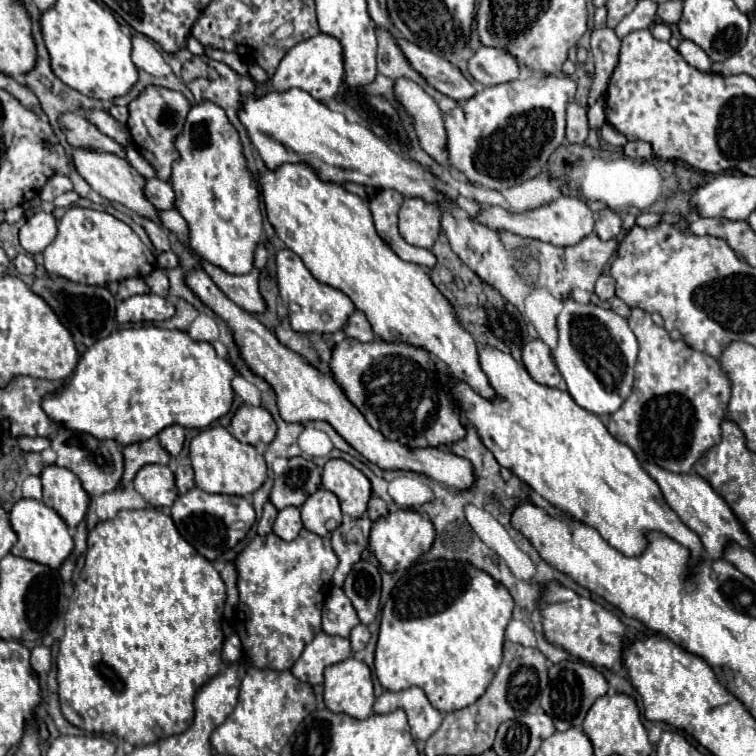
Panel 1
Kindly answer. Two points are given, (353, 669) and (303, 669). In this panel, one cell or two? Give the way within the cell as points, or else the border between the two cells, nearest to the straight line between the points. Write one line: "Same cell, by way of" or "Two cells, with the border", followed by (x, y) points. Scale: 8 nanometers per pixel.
Two cells, with the border (323, 684), (325, 680), (324, 670), (328, 666), (342, 662), (342, 660), (346, 660), (346, 658), (354, 654)

